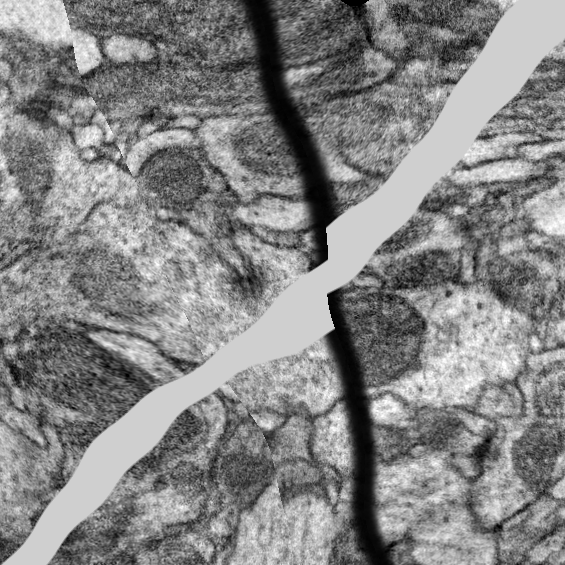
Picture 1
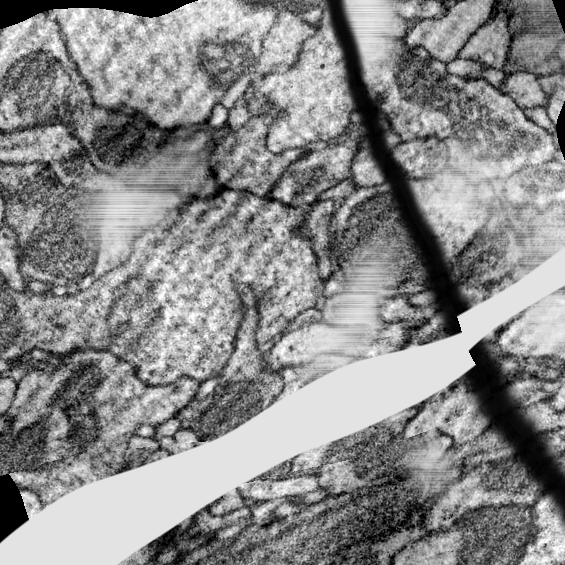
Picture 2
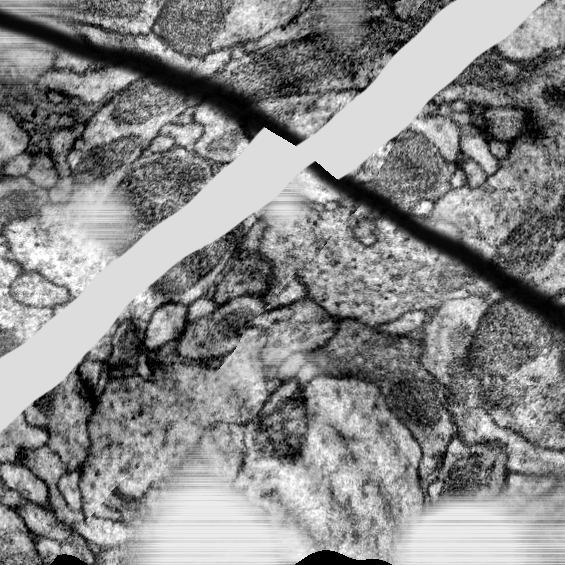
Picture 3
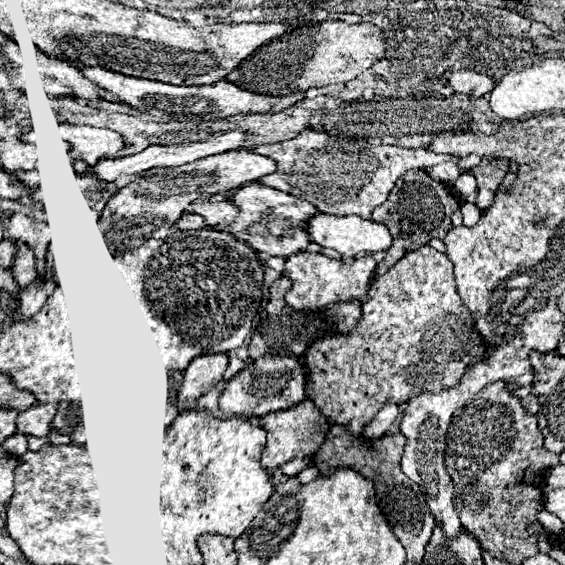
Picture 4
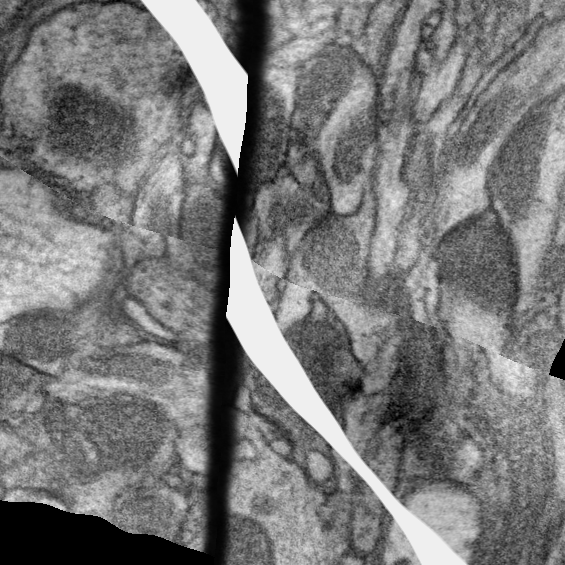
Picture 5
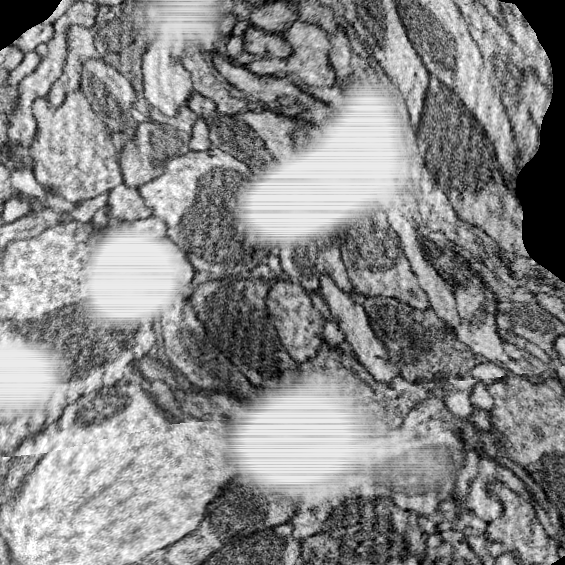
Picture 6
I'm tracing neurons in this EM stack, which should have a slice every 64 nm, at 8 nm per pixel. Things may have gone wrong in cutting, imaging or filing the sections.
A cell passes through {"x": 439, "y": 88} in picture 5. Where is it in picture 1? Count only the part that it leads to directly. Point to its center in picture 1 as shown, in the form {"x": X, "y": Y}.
{"x": 477, "y": 152}

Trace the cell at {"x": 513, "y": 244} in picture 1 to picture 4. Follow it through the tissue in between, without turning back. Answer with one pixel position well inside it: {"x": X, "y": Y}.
{"x": 24, "y": 268}

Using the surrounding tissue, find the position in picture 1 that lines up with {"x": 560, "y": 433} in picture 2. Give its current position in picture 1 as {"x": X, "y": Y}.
{"x": 500, "y": 130}

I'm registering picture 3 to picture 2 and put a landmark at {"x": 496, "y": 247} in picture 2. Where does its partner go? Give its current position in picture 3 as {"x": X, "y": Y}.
{"x": 0, "y": 203}

